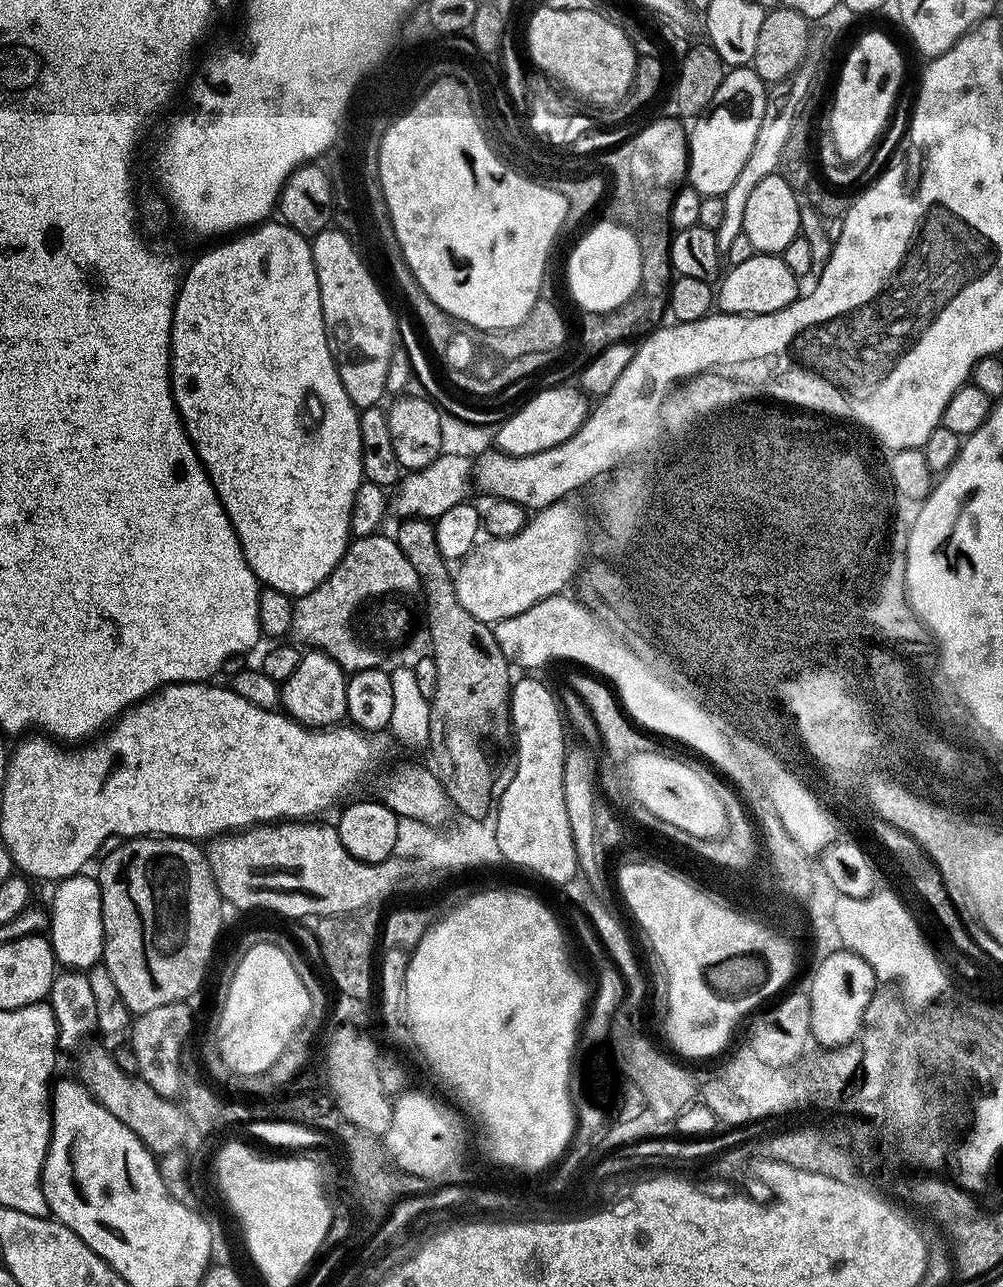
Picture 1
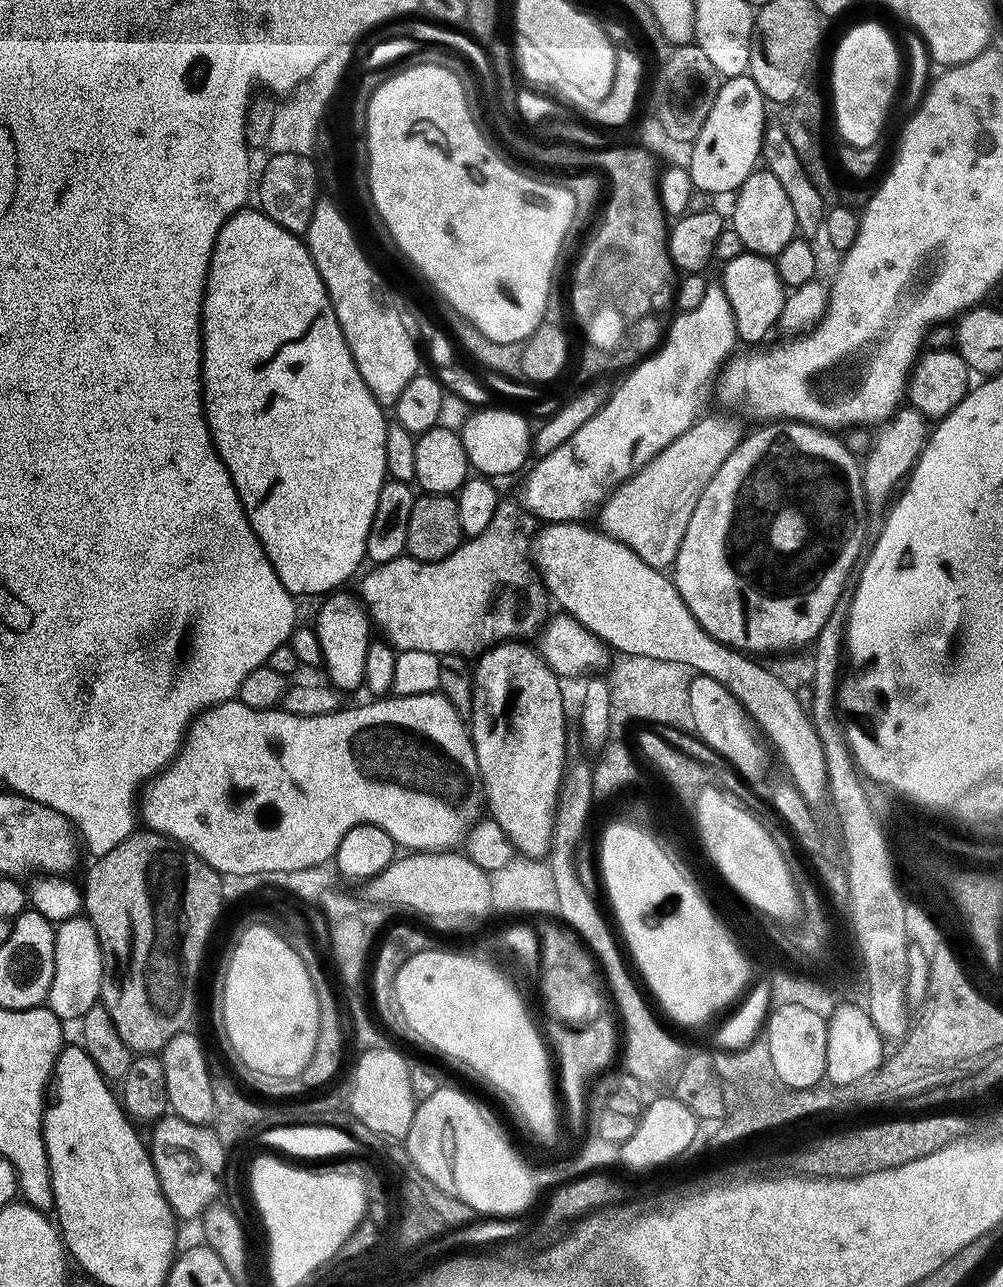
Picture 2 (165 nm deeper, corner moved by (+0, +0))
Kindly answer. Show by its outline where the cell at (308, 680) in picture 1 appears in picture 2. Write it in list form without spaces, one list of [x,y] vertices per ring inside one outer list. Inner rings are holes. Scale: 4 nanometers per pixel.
[[[337,590],[325,595],[319,601],[320,609],[316,612],[316,620],[320,624],[332,624],[332,632],[319,633],[321,654],[323,656],[323,667],[328,667],[330,684],[341,694],[352,692],[364,688],[364,675],[366,674],[366,654],[370,637],[374,632],[373,625],[370,623],[368,609],[364,607],[363,600],[359,595],[352,596],[348,590]]]

